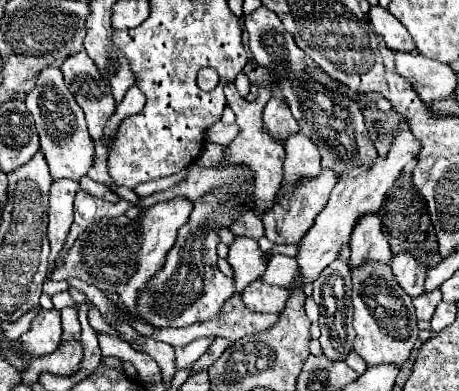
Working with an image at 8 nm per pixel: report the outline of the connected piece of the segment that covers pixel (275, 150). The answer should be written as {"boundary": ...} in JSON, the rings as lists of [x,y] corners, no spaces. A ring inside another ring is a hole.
{"boundary":[[[227,85],[225,87],[225,97],[227,97],[227,103],[229,107],[233,109],[233,113],[237,115],[237,125],[241,127],[241,133],[239,137],[233,141],[229,146],[225,147],[225,157],[217,167],[217,169],[223,169],[227,165],[234,164],[246,164],[253,171],[255,171],[255,203],[257,205],[273,205],[275,201],[275,195],[281,187],[281,181],[283,181],[283,159],[285,159],[285,149],[273,141],[273,137],[269,137],[265,133],[265,127],[263,127],[263,121],[261,121],[261,111],[265,107],[265,103],[271,99],[271,91],[265,89],[265,87],[259,87],[259,93],[257,93],[257,99],[253,103],[245,101],[239,97],[239,93],[235,91],[235,85]]]}

